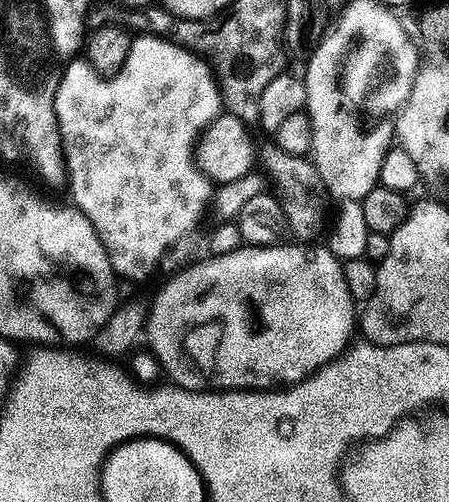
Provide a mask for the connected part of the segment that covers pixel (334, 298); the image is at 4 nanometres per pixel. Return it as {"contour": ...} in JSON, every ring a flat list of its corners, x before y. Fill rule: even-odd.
{"contour":[[282,243,280,245,245,245,227,255,206,256,206,261,197,261,194,265,177,273,153,297,153,306,147,309,147,324,144,336,148,339,148,352,161,364,162,374,180,389,190,389,196,393,206,391,276,391,282,387,297,385,306,381,317,369,324,368,330,361,340,357,350,348,349,336,355,333,355,322,359,309,353,300,351,291,347,291,347,279,343,279,343,264,324,244,315,243]]}

